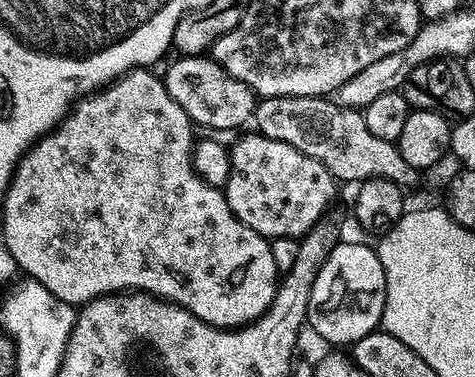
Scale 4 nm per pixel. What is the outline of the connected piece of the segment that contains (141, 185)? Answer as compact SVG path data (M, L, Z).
M138 70L134 72L132 82L126 86L126 96L118 100L114 96L114 102L106 98L106 114L90 114L94 120L90 120L90 130L78 130L74 136L72 146L78 148L78 156L84 158L74 158L74 162L82 168L78 168L80 176L80 186L84 190L84 216L80 220L80 228L76 228L76 236L58 248L58 258L56 264L50 268L50 276L40 276L40 284L43 284L53 296L60 298L65 304L81 306L94 300L95 297L116 292L119 290L145 290L151 294L159 295L163 298L169 298L173 303L181 304L188 309L196 318L200 318L204 323L210 324L213 328L223 330L238 330L243 326L253 325L259 316L265 316L274 303L276 289L274 289L274 279L280 276L276 262L272 262L272 250L270 249L270 240L260 235L256 230L252 230L228 206L226 194L222 188L214 188L211 184L206 184L194 173L192 163L192 139L190 140L190 128L192 121L186 115L186 111L176 103L168 94L165 83L158 80L150 73L150 70Z

